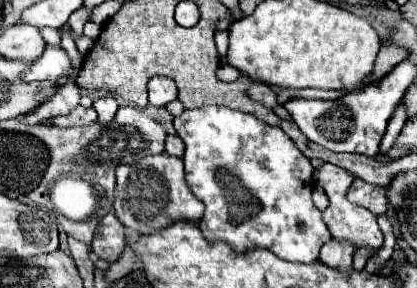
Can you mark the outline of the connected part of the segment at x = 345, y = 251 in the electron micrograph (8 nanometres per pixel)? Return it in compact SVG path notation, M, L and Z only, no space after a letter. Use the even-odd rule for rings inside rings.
M328 240L328 244L320 250L320 260L332 268L346 272L352 266L352 244L344 244L344 240Z

